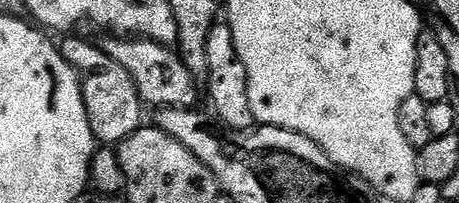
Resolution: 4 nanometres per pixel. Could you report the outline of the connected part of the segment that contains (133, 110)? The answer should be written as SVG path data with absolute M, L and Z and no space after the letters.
M64 36L61 37L64 39L59 39L60 55L80 75L80 91L93 136L100 144L125 142L142 125L140 93L134 80L130 80L130 72L126 72L122 64L114 64L114 60L110 60L108 53L99 45L91 46L84 38L72 37L76 36Z

